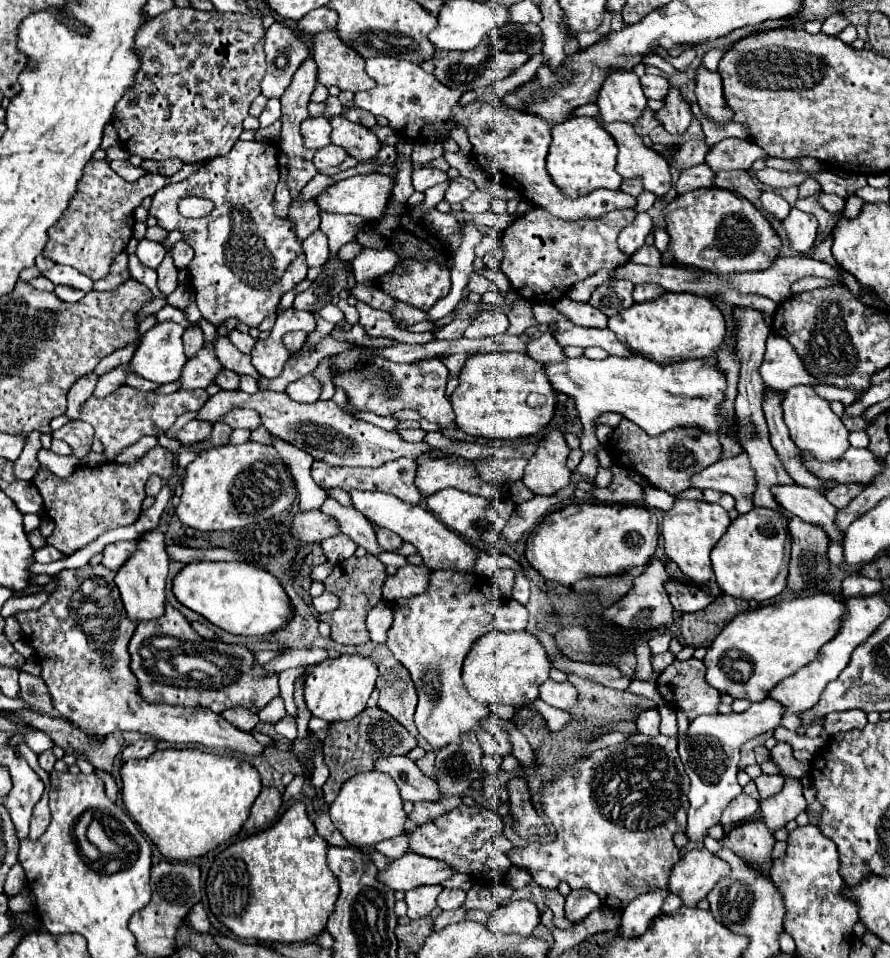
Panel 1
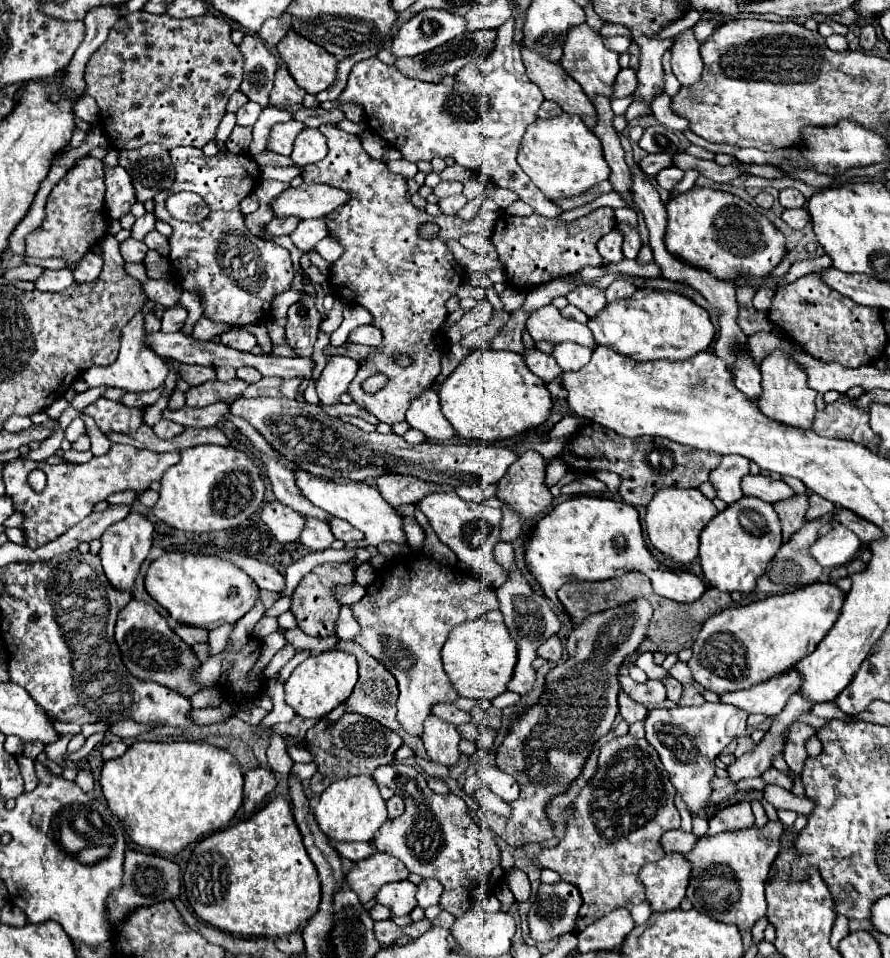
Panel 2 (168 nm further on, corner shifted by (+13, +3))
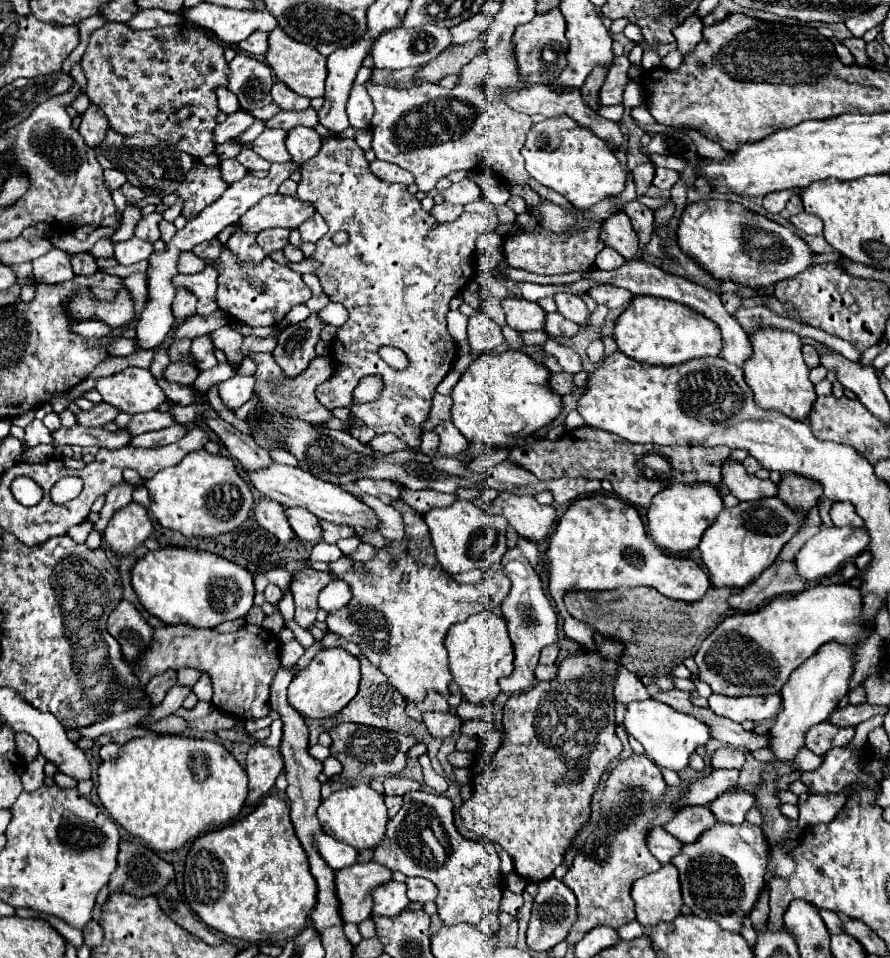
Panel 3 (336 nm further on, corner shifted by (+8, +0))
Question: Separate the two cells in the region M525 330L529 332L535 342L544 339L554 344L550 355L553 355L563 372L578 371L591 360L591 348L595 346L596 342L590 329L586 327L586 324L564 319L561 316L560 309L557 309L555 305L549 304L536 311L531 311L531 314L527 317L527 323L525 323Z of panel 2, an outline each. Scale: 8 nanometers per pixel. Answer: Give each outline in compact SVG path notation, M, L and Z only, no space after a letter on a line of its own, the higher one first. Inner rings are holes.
M552 304L531 311L527 317L527 323L525 323L525 330L529 332L535 342L543 339L553 344L571 341L589 348L596 344L586 324L564 319L560 309Z
M566 341L553 345L551 354L563 372L578 371L591 360L592 350L579 343Z

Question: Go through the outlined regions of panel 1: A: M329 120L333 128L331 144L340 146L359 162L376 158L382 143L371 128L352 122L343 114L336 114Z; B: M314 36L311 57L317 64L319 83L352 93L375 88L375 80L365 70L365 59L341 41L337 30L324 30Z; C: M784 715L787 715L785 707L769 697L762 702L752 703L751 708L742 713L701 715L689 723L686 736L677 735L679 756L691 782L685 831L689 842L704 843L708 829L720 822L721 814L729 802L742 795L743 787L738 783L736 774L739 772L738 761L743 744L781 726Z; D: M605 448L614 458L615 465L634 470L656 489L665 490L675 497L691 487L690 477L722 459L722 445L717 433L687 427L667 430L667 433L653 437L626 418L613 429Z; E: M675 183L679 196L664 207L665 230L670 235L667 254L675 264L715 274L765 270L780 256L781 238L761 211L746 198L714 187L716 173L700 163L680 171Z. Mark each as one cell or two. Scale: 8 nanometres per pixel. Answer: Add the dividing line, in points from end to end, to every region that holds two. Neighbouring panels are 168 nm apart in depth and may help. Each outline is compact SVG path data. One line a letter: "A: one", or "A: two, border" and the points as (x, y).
A: one
B: one
C: one
D: one
E: two, border (713, 187), (700, 187), (692, 191), (685, 191), (679, 195)

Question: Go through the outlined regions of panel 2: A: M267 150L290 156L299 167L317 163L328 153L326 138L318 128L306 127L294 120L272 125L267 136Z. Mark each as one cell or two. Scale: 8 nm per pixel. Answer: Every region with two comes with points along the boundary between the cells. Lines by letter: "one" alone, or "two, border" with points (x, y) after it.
A: two, border (305, 126), (292, 142), (290, 155)

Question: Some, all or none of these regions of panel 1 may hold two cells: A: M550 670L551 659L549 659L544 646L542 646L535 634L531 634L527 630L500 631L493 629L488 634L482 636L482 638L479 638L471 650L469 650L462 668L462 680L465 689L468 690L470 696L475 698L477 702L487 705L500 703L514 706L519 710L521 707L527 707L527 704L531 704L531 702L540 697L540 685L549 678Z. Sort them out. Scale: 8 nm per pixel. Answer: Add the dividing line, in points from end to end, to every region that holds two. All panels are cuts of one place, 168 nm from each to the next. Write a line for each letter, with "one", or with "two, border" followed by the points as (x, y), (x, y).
A: one

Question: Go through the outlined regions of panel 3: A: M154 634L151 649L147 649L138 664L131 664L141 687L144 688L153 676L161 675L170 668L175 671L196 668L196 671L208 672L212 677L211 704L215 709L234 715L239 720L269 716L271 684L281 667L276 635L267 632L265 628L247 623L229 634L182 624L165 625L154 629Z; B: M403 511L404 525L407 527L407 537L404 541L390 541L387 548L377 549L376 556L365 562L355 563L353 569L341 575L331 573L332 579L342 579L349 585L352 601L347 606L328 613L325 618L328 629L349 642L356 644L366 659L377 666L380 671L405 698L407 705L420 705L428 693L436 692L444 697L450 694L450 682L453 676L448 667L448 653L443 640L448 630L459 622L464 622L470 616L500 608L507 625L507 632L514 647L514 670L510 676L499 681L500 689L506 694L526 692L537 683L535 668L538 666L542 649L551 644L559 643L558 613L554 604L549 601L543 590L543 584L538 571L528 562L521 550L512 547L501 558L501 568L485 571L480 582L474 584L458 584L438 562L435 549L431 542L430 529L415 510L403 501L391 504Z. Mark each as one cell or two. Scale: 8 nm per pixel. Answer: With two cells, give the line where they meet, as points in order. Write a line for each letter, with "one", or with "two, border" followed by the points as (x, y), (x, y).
A: one
B: two, border (501, 568), (501, 572), (509, 580), (510, 586), (500, 603), (500, 607)

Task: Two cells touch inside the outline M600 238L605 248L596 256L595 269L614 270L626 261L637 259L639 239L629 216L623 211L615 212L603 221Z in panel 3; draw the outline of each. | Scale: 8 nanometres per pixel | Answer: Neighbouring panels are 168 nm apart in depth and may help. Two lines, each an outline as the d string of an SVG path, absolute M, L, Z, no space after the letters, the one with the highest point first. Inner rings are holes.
M623 211L615 212L607 218L607 221L603 221L600 238L605 246L614 248L625 260L637 259L639 239L629 216Z
M605 246L605 248L596 256L594 268L604 271L614 270L624 265L626 261L624 256L621 256L614 248Z

